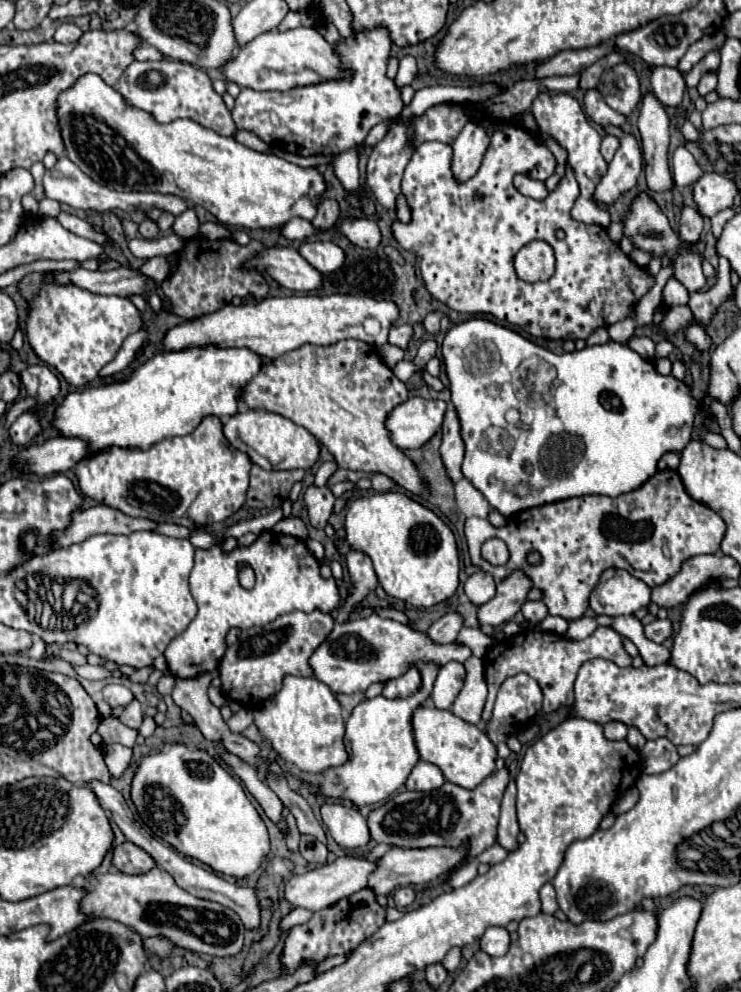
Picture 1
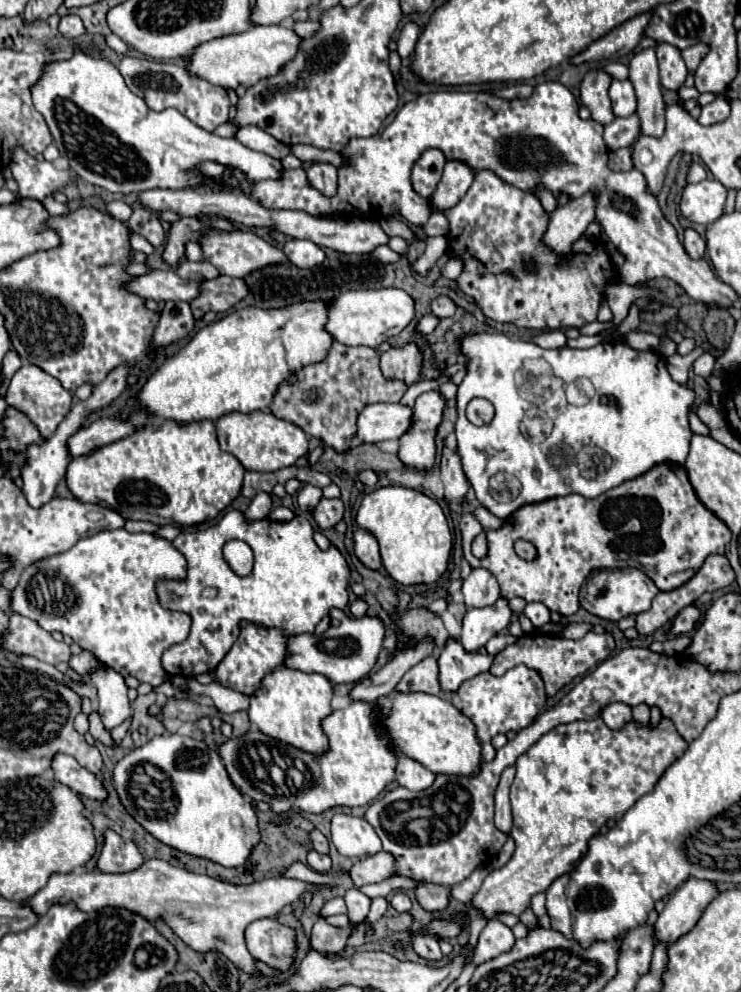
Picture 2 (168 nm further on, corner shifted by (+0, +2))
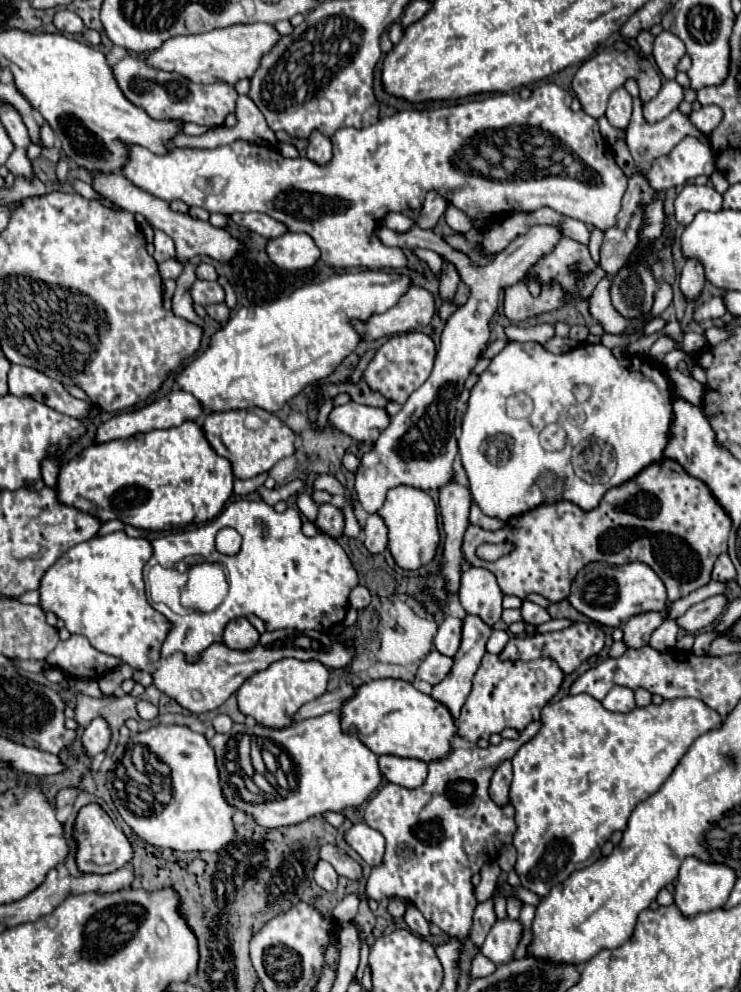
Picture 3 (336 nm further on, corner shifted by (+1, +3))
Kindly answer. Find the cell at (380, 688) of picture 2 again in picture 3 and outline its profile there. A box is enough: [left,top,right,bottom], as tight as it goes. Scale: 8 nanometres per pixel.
[292,686,356,722]

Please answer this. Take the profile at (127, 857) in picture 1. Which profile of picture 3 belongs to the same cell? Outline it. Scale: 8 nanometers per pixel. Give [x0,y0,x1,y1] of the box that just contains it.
[74,804,132,874]

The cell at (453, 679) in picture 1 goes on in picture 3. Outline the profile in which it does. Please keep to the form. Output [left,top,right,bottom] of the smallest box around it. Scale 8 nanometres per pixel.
[434,616,462,656]

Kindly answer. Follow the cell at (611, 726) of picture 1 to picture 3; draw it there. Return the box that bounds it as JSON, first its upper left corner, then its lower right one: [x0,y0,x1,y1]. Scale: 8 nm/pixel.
[602,686,636,712]

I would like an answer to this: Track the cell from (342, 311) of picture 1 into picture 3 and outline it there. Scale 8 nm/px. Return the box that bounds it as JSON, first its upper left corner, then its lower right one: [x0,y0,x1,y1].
[354,286,436,340]

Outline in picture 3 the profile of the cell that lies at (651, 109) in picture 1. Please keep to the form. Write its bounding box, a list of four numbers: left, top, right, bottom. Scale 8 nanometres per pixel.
[636,30,654,58]

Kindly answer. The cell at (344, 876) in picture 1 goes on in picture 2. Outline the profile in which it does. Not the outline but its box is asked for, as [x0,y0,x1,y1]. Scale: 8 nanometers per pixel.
[25,859,323,973]

